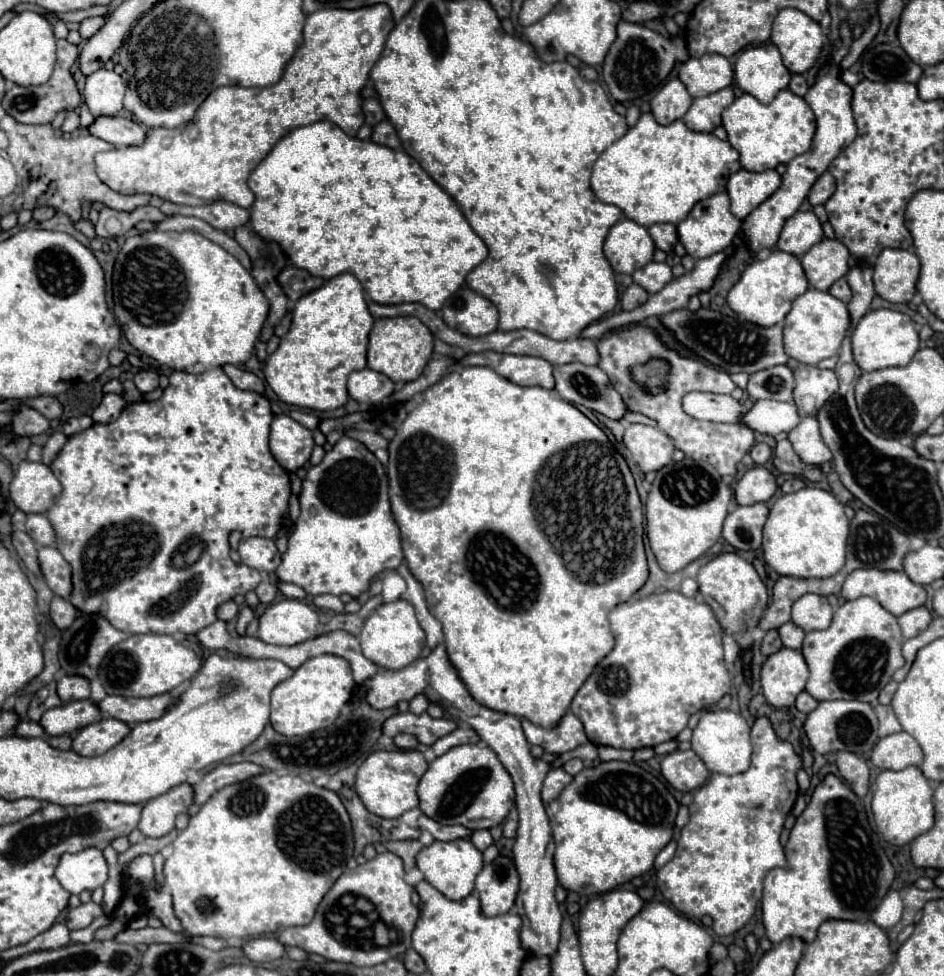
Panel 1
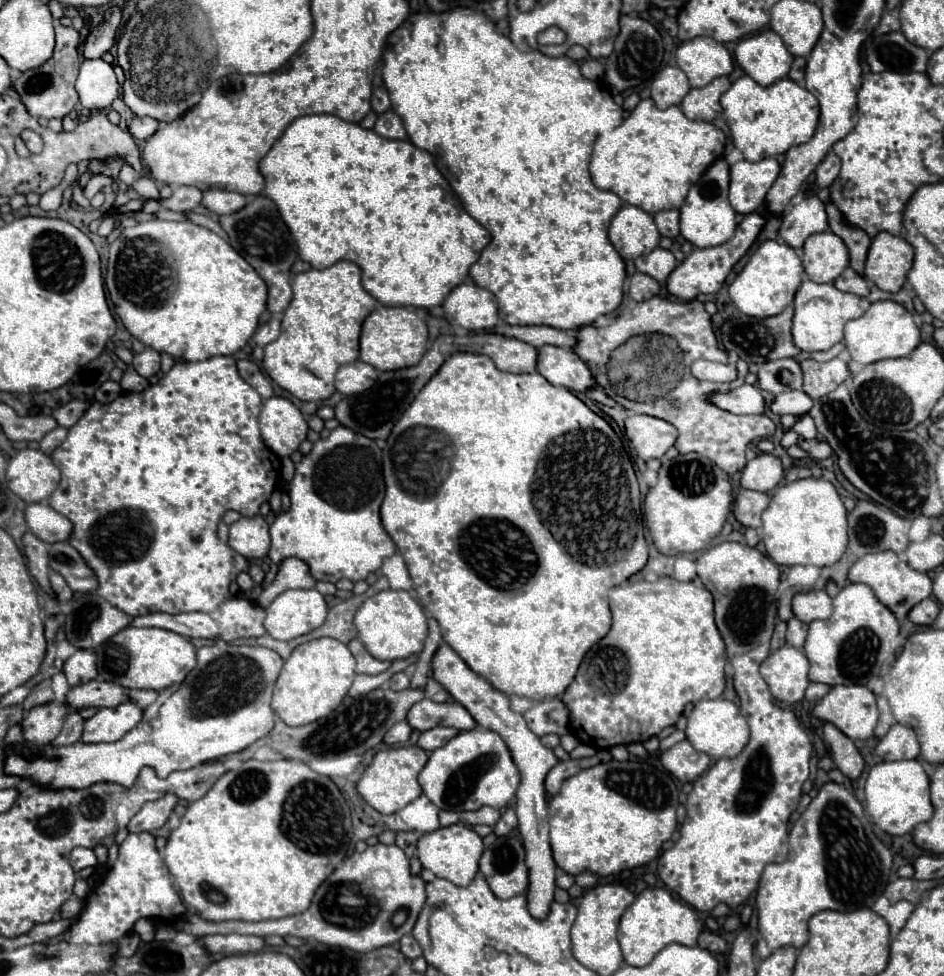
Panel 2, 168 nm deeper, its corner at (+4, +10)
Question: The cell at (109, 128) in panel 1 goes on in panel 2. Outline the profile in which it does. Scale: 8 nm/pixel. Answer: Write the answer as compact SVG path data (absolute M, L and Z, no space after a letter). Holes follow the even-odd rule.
M134 117L134 121L130 123L130 133L132 137L146 141L148 137L152 137L158 131L158 121L152 117Z

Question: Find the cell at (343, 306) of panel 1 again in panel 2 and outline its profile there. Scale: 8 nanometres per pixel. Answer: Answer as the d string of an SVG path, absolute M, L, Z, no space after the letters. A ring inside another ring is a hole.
M338 261L328 269L310 269L296 273L292 279L294 297L282 317L282 333L276 341L264 347L264 371L282 389L292 393L302 401L322 401L334 393L334 373L344 363L354 363L358 359L358 339L362 321L374 309L376 299L362 287L362 271L352 261Z

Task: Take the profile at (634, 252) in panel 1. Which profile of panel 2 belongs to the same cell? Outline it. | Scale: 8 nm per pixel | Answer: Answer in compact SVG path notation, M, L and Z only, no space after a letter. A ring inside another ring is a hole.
M622 205L610 223L608 235L624 259L646 255L656 249L660 241L660 233L652 215L634 205Z

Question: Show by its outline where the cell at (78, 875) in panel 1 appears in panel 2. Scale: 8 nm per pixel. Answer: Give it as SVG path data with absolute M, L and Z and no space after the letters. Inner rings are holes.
M76 847L72 853L70 853L70 863L72 863L72 869L78 873L86 867L94 867L98 863L96 855L92 849L86 849L86 847Z

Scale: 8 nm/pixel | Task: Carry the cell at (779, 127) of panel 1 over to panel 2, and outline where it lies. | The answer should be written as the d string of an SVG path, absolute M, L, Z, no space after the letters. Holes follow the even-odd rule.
M742 75L722 95L720 105L732 133L732 143L744 153L746 161L760 161L764 157L780 155L794 145L810 141L820 117L816 97L788 77L762 87L752 77Z

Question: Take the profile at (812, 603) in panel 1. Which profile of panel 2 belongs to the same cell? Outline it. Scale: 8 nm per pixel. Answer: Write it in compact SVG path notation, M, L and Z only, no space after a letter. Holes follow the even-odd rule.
M808 591L796 593L792 599L794 617L804 623L812 623L816 619L826 619L832 613L832 599L826 591Z

